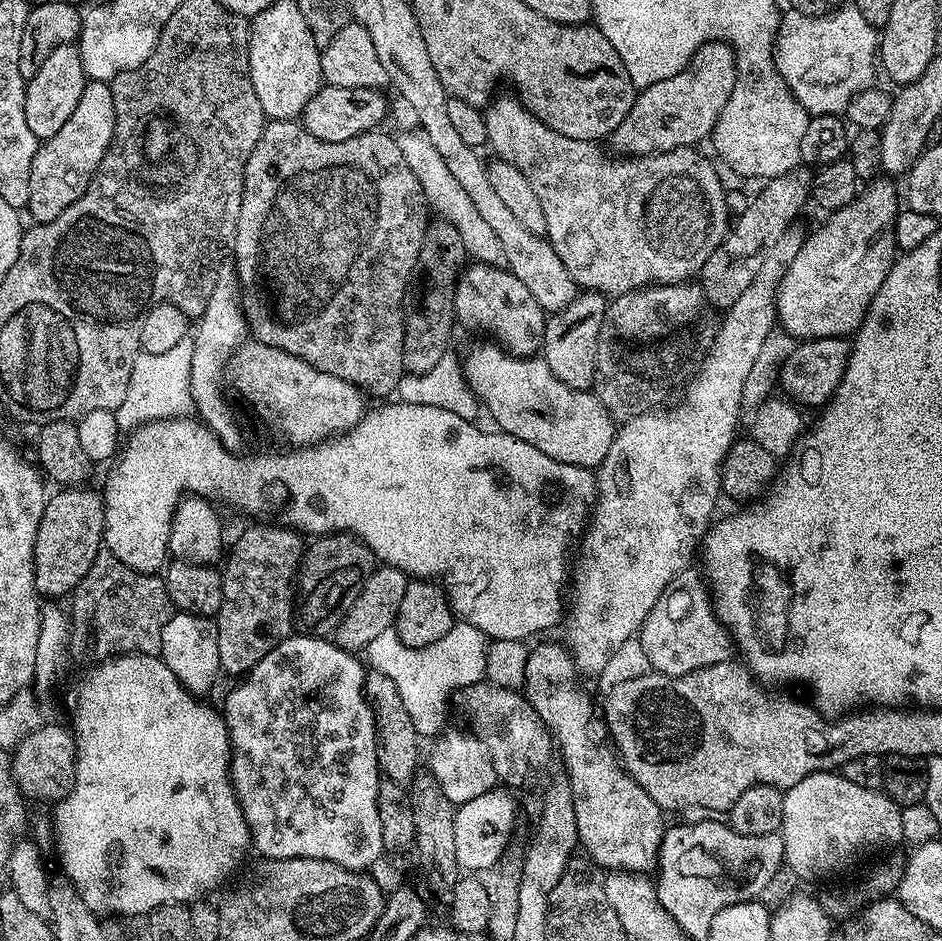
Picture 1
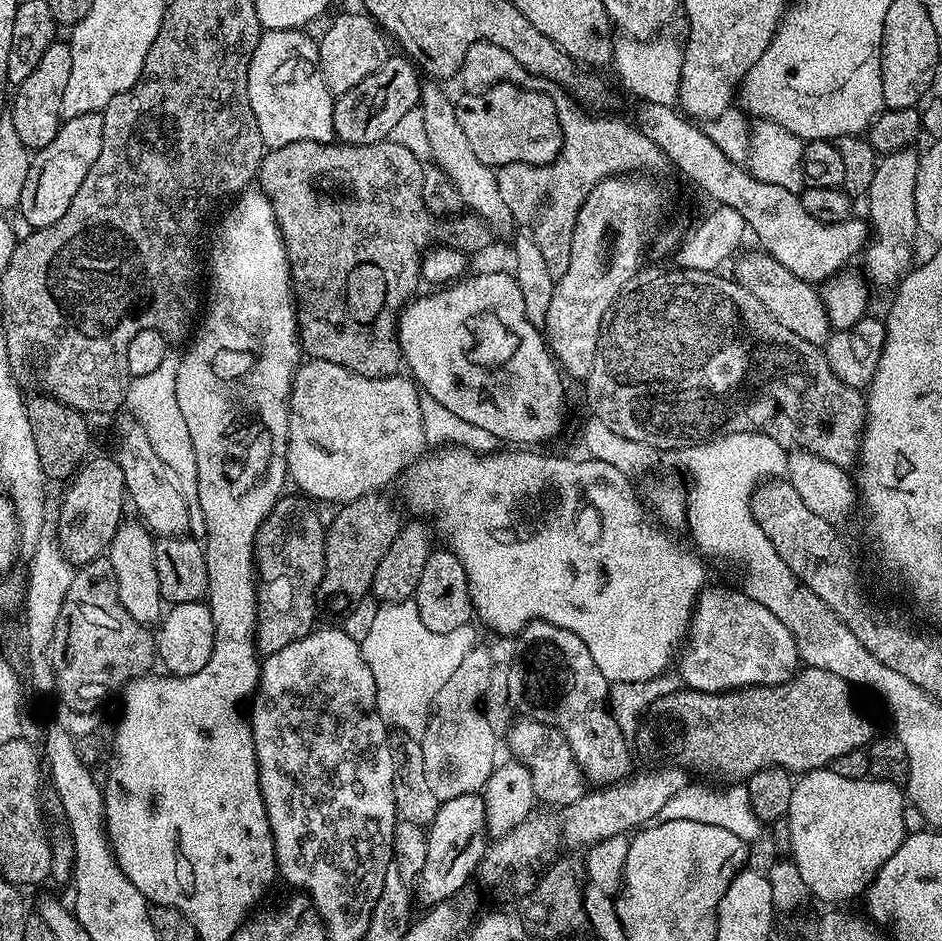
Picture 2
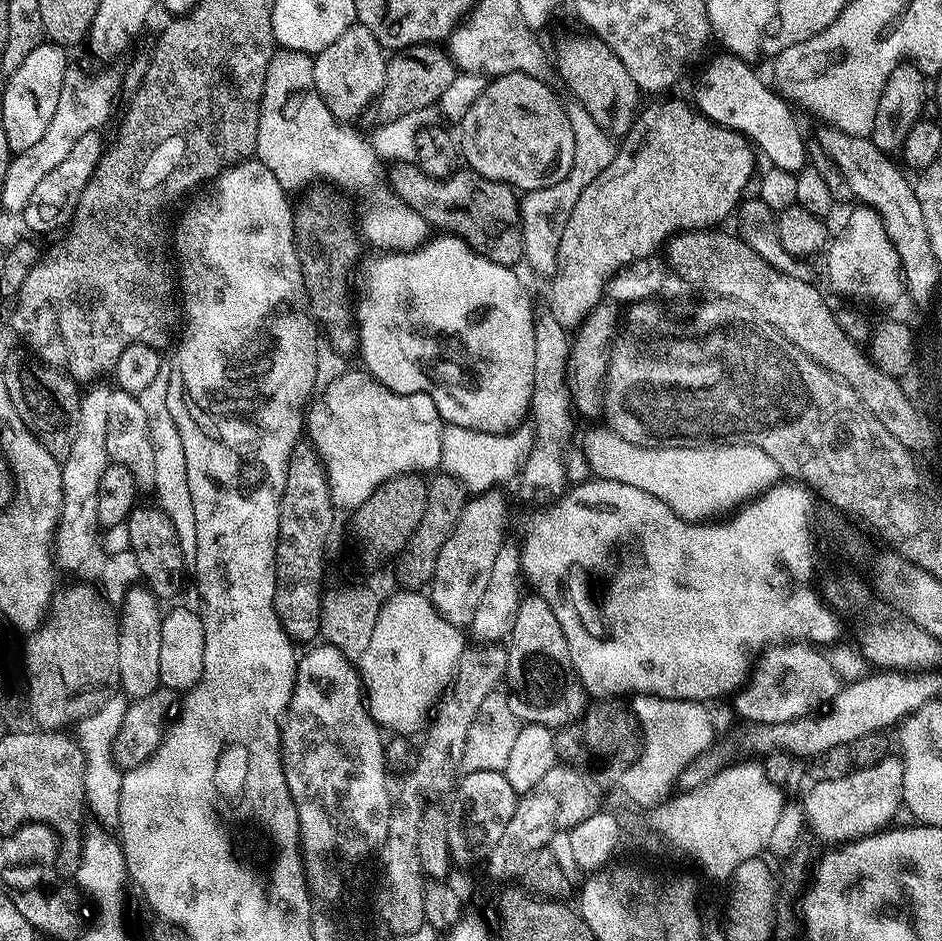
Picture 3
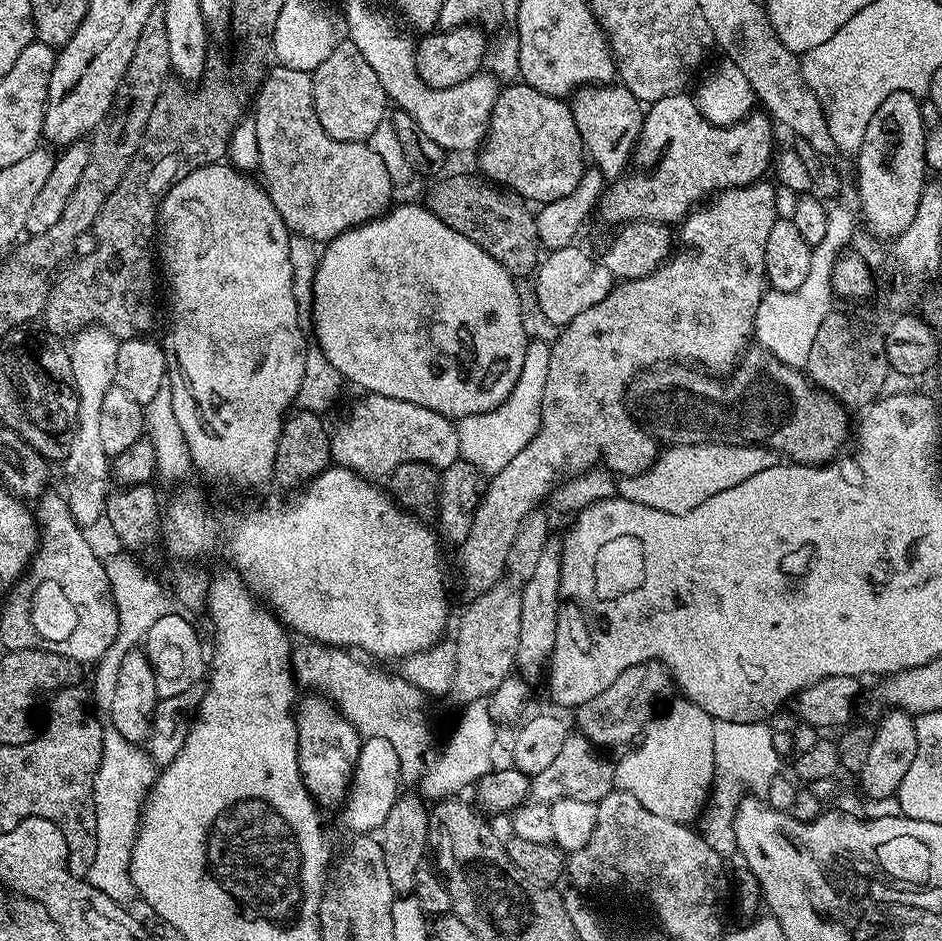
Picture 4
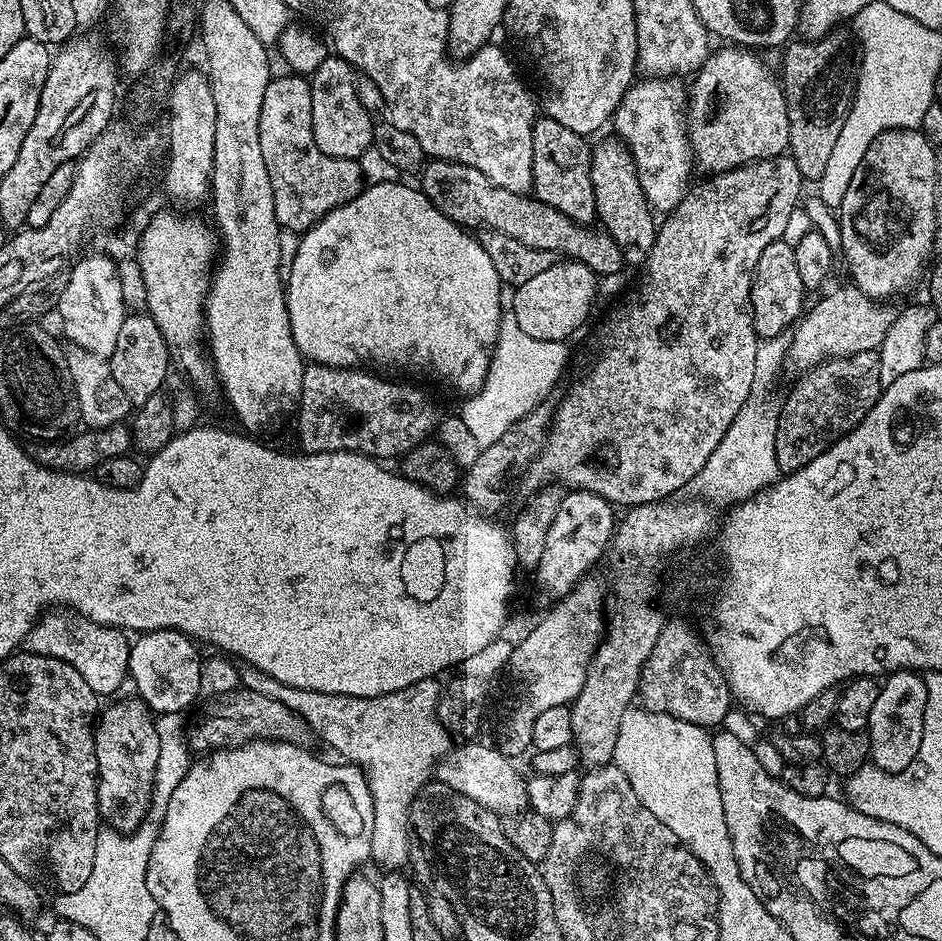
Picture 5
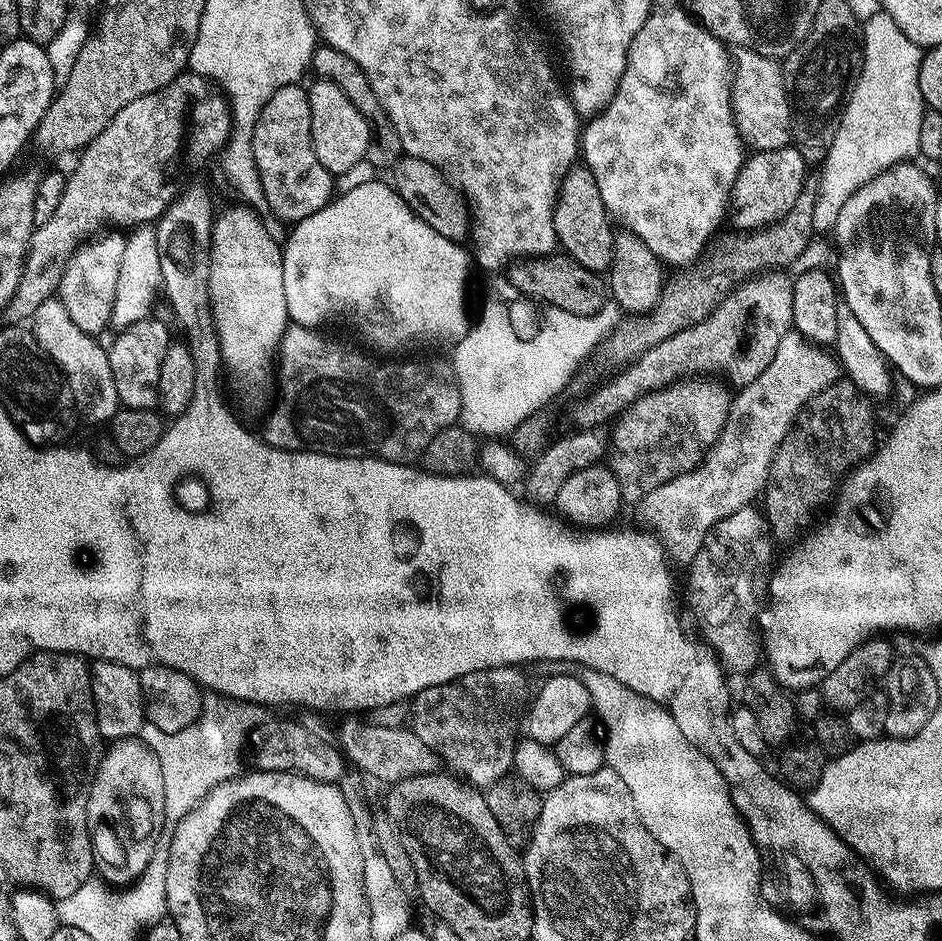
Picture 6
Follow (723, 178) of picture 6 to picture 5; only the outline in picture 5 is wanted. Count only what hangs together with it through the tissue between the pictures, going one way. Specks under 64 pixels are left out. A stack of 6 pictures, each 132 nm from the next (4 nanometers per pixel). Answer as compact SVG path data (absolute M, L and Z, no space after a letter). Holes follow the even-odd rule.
M640 78L626 90L622 102L616 107L615 135L632 153L642 190L649 204L660 214L673 212L693 183L694 157L692 143L688 141L687 102L683 79Z

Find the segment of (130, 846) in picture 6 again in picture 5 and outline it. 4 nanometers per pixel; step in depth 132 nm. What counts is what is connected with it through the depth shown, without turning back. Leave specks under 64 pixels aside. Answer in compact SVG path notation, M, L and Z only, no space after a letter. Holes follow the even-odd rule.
M143 699L120 700L108 709L99 713L96 722L96 757L98 758L98 802L100 815L107 823L123 833L135 832L148 813L152 802L152 792L155 786L155 767L160 753L160 731L156 729L156 720Z

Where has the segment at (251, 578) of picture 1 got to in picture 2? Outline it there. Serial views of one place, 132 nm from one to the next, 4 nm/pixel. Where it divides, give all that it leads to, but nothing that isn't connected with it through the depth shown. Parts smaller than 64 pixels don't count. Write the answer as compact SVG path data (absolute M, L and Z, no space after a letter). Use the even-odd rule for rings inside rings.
M288 495L277 501L256 535L256 651L261 657L306 638L317 623L318 591L325 566L326 526L305 497Z

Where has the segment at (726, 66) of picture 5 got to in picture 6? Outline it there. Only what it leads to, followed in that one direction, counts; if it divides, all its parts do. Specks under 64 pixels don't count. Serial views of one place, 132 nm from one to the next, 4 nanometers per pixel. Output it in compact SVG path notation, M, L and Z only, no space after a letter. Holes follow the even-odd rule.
M741 48L734 56L734 71L730 76L732 113L740 139L757 152L787 148L793 143L792 103L784 85L784 69L775 59Z

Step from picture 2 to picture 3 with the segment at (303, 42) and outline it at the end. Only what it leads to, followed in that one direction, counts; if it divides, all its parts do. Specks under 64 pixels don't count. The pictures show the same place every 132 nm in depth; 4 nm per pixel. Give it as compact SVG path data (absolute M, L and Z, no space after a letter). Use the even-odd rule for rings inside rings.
M286 48L277 50L272 53L272 61L266 70L266 82L264 83L264 93L260 99L260 121L258 122L258 142L256 143L255 159L262 162L262 166L266 166L266 170L270 170L270 174L274 174L274 178L278 178L280 185L286 190L293 190L298 188L307 180L312 180L315 176L324 176L328 180L334 180L338 184L349 188L352 192L372 192L380 184L380 165L381 161L378 159L375 150L372 148L371 139L359 136L358 133L352 129L351 123L334 118L334 114L330 114L330 106L326 106L326 102L322 102L320 95L315 92L314 86L314 70L312 69L313 57L307 52L296 52L294 49Z

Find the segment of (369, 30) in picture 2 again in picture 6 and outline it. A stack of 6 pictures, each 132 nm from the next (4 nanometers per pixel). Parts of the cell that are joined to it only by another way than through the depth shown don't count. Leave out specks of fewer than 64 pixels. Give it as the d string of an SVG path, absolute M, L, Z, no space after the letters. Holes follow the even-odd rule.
M313 79L313 84L307 85L308 101L310 102L310 134L314 154L318 154L318 162L326 166L334 174L346 173L355 163L368 155L368 144L372 141L372 129L368 120L358 114L358 106L338 90L332 80Z

